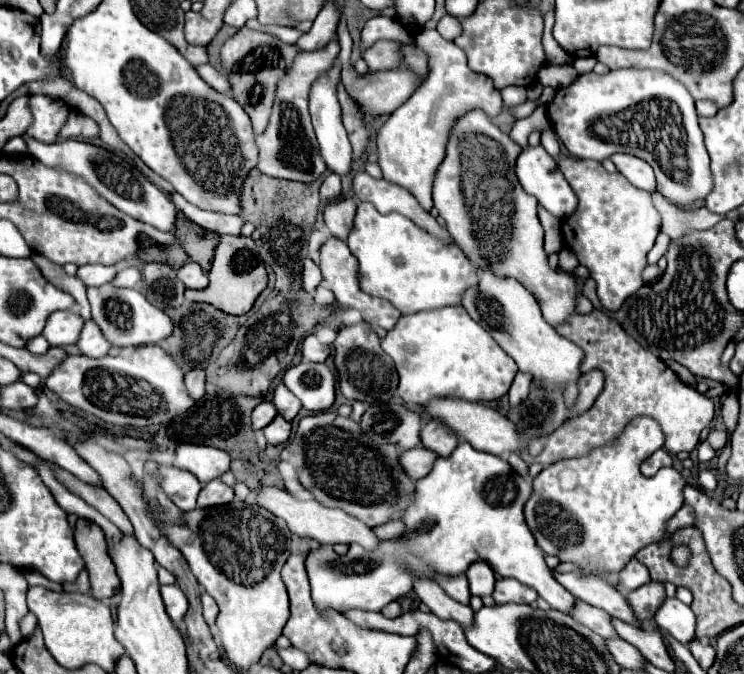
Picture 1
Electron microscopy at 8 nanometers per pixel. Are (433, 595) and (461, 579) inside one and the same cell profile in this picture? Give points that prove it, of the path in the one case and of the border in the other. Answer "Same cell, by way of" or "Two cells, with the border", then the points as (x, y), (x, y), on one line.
Two cells, with the border (434, 579), (451, 598), (454, 598), (454, 601), (469, 605)

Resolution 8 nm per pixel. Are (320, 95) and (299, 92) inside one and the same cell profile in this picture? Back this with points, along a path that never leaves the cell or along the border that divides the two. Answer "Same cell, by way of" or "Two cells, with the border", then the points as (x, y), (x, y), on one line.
Two cells, with the border (320, 150), (309, 110), (310, 91), (313, 84), (323, 74), (328, 73), (333, 68), (334, 63), (337, 62)

